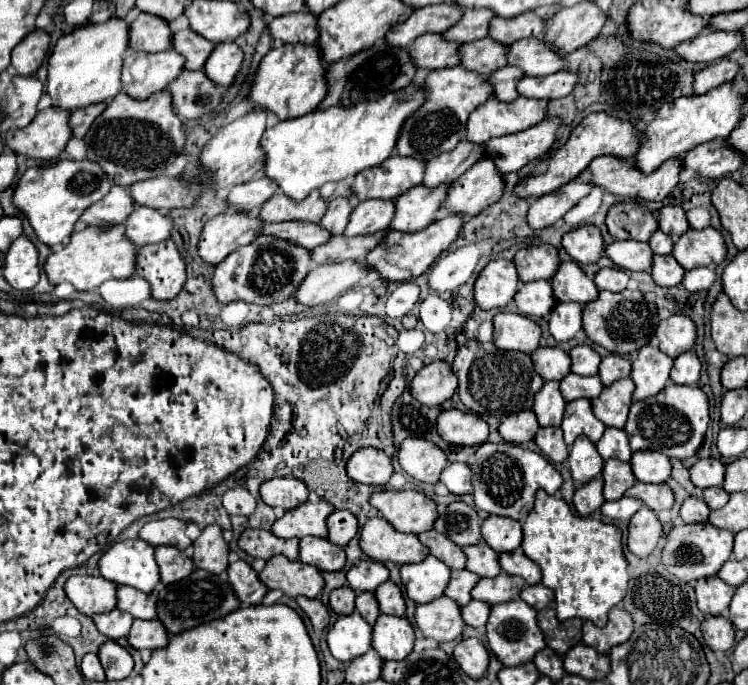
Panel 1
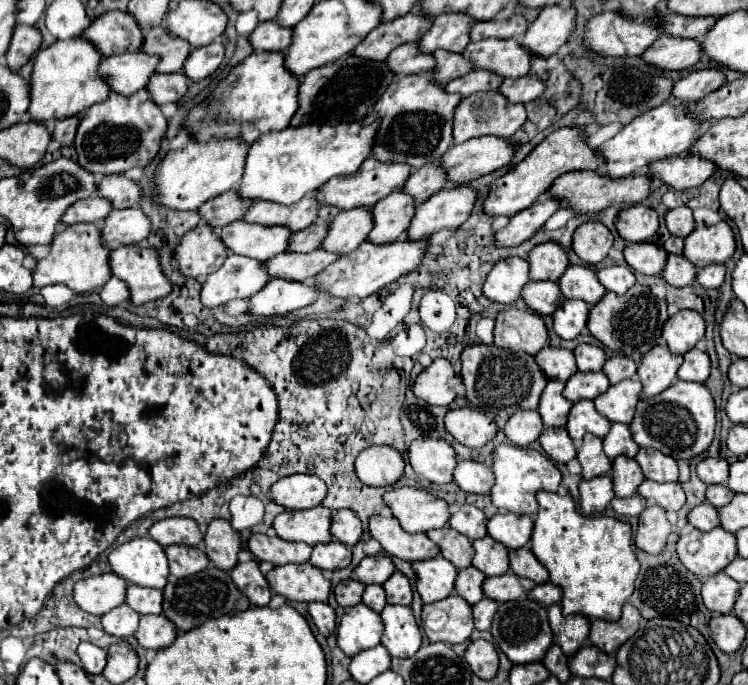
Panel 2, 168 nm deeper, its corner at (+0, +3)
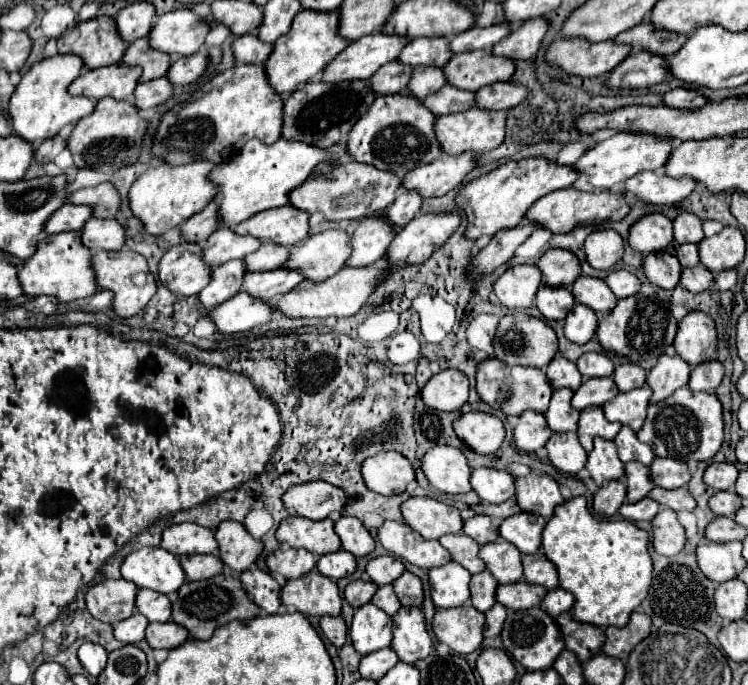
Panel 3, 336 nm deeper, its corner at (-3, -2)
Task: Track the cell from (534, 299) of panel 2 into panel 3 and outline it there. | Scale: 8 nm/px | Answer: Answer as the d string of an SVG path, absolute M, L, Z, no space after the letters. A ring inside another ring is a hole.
M543 285L543 287L537 291L537 309L541 311L541 315L543 315L547 321L549 321L549 319L553 319L553 321L565 319L573 305L575 305L575 297L571 295L569 289Z

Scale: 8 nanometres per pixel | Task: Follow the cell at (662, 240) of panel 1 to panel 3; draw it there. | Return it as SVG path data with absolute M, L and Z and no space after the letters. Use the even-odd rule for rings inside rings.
M685 243L677 247L677 259L683 267L695 267L699 265L699 253L697 253L697 245L693 243Z

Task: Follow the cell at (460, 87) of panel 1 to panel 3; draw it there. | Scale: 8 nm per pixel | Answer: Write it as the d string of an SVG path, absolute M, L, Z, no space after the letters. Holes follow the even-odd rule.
M379 95L367 109L367 113L351 127L347 135L347 153L355 161L369 163L377 169L391 171L397 177L403 177L407 171L417 165L429 163L441 155L439 143L435 143L435 115L429 109L419 105L415 97L399 95Z

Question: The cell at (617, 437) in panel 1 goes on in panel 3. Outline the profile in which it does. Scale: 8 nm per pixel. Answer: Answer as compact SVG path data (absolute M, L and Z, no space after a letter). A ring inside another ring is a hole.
M623 427L619 431L619 437L615 437L617 449L619 449L619 457L623 463L627 461L639 461L643 465L651 465L651 461L655 459L655 453L651 449L651 445L645 445L637 439L635 431L629 427Z

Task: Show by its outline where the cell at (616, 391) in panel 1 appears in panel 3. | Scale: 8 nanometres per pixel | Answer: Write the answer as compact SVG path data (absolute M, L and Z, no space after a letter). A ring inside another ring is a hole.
M647 385L627 393L619 393L615 401L609 401L607 405L603 405L607 421L619 421L631 427L633 431L639 431L647 417L649 397L651 397L651 389Z

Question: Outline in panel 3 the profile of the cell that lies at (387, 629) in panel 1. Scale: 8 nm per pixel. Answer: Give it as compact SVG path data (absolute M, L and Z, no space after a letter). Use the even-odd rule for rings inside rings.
M401 607L393 615L391 647L403 663L415 663L433 651L433 639L419 607Z

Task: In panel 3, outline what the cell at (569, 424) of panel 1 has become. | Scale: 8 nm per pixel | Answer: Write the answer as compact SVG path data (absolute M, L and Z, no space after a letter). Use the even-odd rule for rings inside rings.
M587 407L581 411L581 419L579 419L579 441L583 445L583 449L587 453L591 453L593 449L593 439L595 437L603 437L603 439L615 439L615 435L619 433L623 425L621 423L611 423L605 419L603 409L601 407Z

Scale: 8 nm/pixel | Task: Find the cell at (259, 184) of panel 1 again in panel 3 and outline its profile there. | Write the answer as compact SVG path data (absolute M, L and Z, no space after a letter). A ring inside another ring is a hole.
M211 201L203 211L195 213L181 225L181 235L189 243L203 245L207 237L219 227L219 221L215 221L215 201Z

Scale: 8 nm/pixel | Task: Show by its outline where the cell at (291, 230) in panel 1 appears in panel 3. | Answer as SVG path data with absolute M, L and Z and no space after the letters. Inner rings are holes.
M215 229L211 237L203 245L203 261L209 267L223 265L233 259L243 259L247 253L253 253L259 249L259 239L253 237L241 237L233 229Z

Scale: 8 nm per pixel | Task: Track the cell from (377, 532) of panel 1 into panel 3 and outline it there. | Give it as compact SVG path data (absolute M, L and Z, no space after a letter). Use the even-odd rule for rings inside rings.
M385 521L383 527L379 529L377 537L389 553L393 553L417 567L423 567L423 569L441 567L451 561L449 551L443 549L443 545L439 541L423 539L419 533L415 533L405 523Z

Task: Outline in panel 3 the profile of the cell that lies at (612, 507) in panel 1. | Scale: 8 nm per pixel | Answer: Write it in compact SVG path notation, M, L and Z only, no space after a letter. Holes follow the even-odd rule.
M649 497L641 499L639 503L623 503L619 513L629 521L651 521L659 513L661 505Z

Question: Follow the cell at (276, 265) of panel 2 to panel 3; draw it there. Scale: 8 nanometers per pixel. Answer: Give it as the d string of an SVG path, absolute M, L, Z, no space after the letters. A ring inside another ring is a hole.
M275 269L267 273L245 273L241 291L261 301L273 301L275 297L291 291L301 281L303 277L289 269Z

